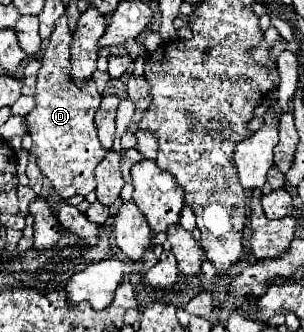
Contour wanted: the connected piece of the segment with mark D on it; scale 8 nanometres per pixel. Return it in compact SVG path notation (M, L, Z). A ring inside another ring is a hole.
M67 16L57 20L55 30L43 52L43 66L37 76L35 98L37 106L27 114L27 130L33 138L31 152L37 156L37 166L43 176L47 176L61 198L71 198L75 194L87 196L95 190L95 166L107 154L97 140L97 128L93 124L93 114L99 108L101 94L95 82L89 80L83 88L77 88L71 80L71 30L67 26Z

